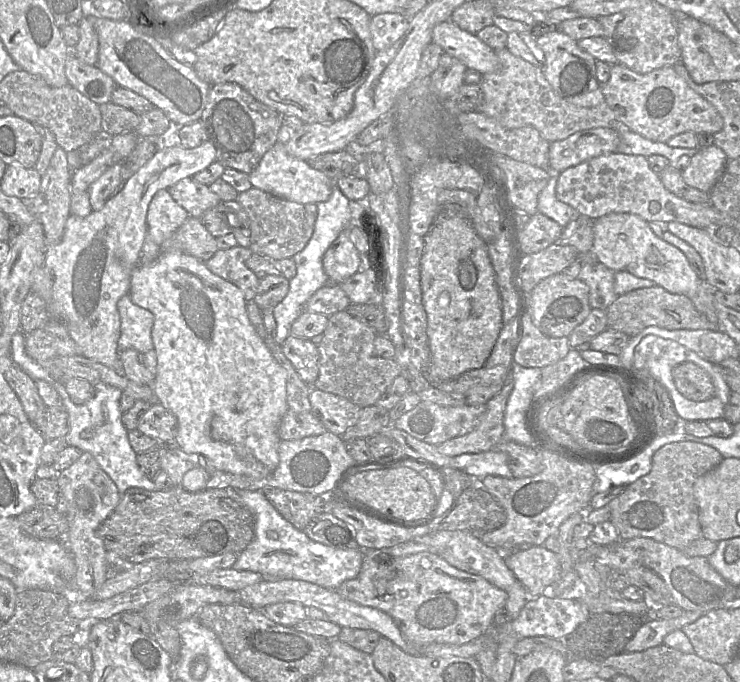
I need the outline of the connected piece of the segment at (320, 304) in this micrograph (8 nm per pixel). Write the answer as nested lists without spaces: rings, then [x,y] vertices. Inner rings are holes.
[[[328,283],[309,298],[304,311],[320,313],[329,317],[337,312],[344,311],[350,304],[349,298],[340,285]]]

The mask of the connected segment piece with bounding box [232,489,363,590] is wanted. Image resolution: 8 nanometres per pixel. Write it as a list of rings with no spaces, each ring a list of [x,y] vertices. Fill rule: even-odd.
[[[236,489],[256,516],[255,538],[238,555],[235,570],[249,570],[262,575],[263,580],[279,581],[297,579],[308,581],[327,589],[337,590],[346,580],[356,578],[363,562],[363,549],[340,549],[311,540],[305,531],[295,528],[264,495],[263,491]],[[268,530],[278,533],[277,539],[267,536]]]

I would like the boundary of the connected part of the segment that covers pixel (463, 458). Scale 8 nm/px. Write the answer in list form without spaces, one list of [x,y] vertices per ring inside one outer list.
[[[500,450],[481,453],[465,453],[454,457],[456,469],[460,469],[474,480],[488,475],[514,478],[508,466],[508,456]]]

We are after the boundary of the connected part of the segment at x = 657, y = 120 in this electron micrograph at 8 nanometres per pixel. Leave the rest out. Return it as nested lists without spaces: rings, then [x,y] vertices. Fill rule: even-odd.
[[[614,63],[609,80],[602,85],[602,94],[619,125],[654,142],[666,143],[670,138],[688,131],[714,135],[724,125],[716,108],[691,89],[673,66],[638,74],[625,65]]]

